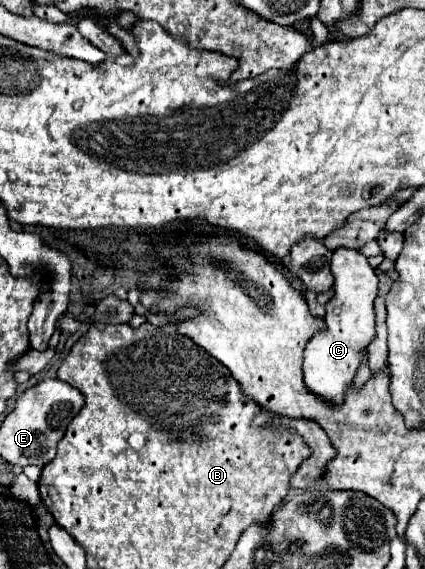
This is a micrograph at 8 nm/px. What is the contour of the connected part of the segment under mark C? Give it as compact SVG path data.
M337 248L331 258L331 272L335 276L333 298L327 302L325 328L315 332L305 348L305 388L323 402L339 406L353 378L363 364L363 350L375 338L375 298L379 294L379 280L367 258L359 250Z

